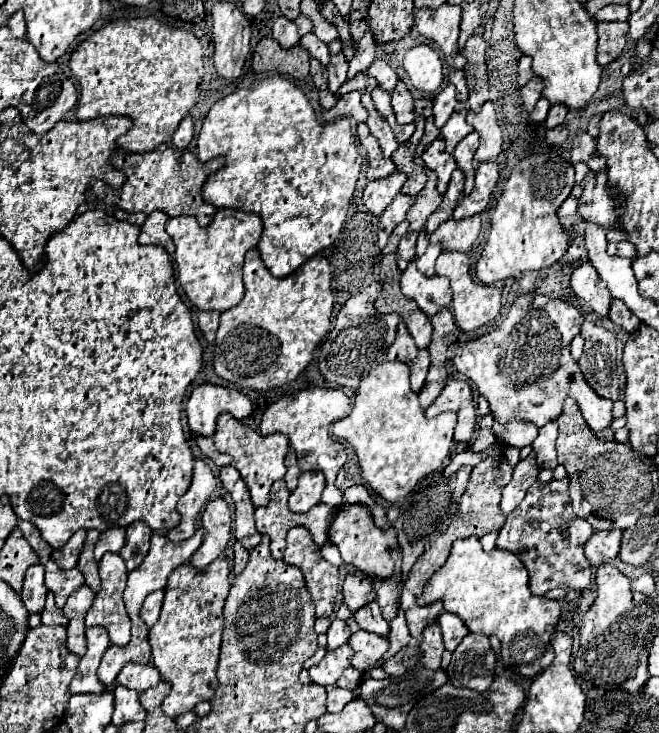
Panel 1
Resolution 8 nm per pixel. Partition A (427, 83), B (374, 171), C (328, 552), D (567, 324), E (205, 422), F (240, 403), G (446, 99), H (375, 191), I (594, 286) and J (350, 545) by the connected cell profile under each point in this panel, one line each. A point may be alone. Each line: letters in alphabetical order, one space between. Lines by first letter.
A
B
C
D
E F
G
H
I
J

